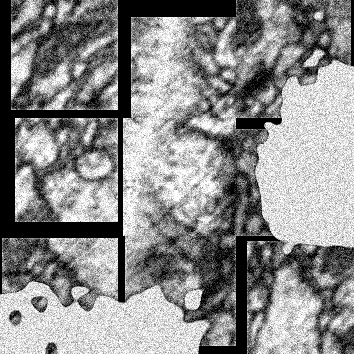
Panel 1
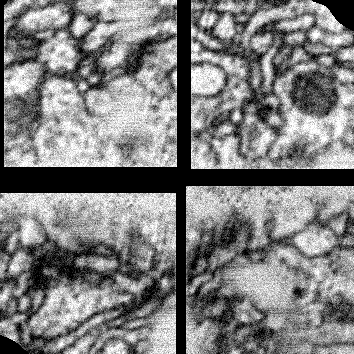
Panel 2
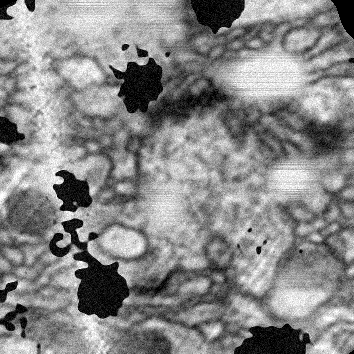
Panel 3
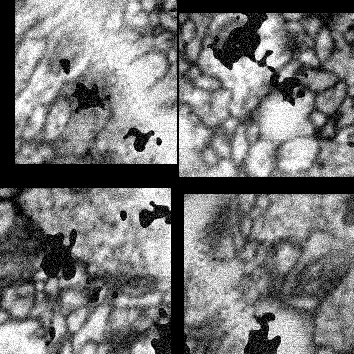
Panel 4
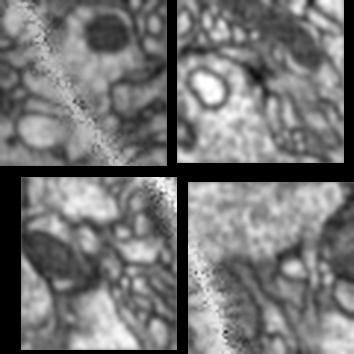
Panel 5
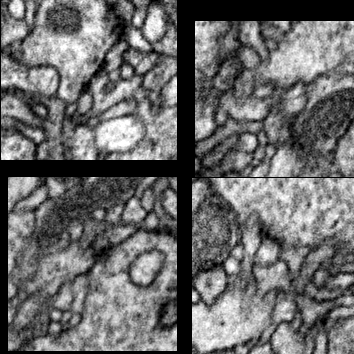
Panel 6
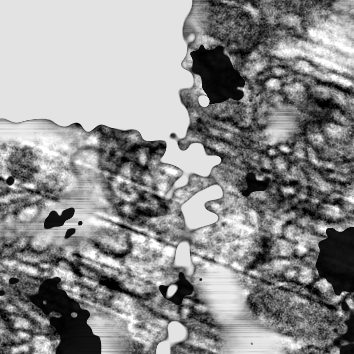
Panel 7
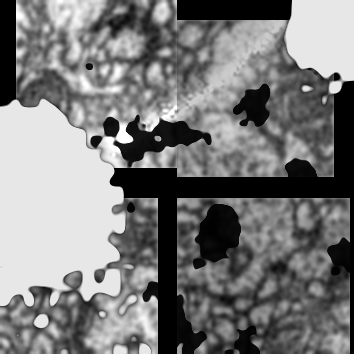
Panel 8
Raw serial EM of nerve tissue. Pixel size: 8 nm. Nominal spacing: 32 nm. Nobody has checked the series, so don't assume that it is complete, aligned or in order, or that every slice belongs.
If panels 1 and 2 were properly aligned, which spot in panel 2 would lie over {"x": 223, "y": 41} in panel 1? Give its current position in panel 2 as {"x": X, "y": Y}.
{"x": 290, "y": 74}

